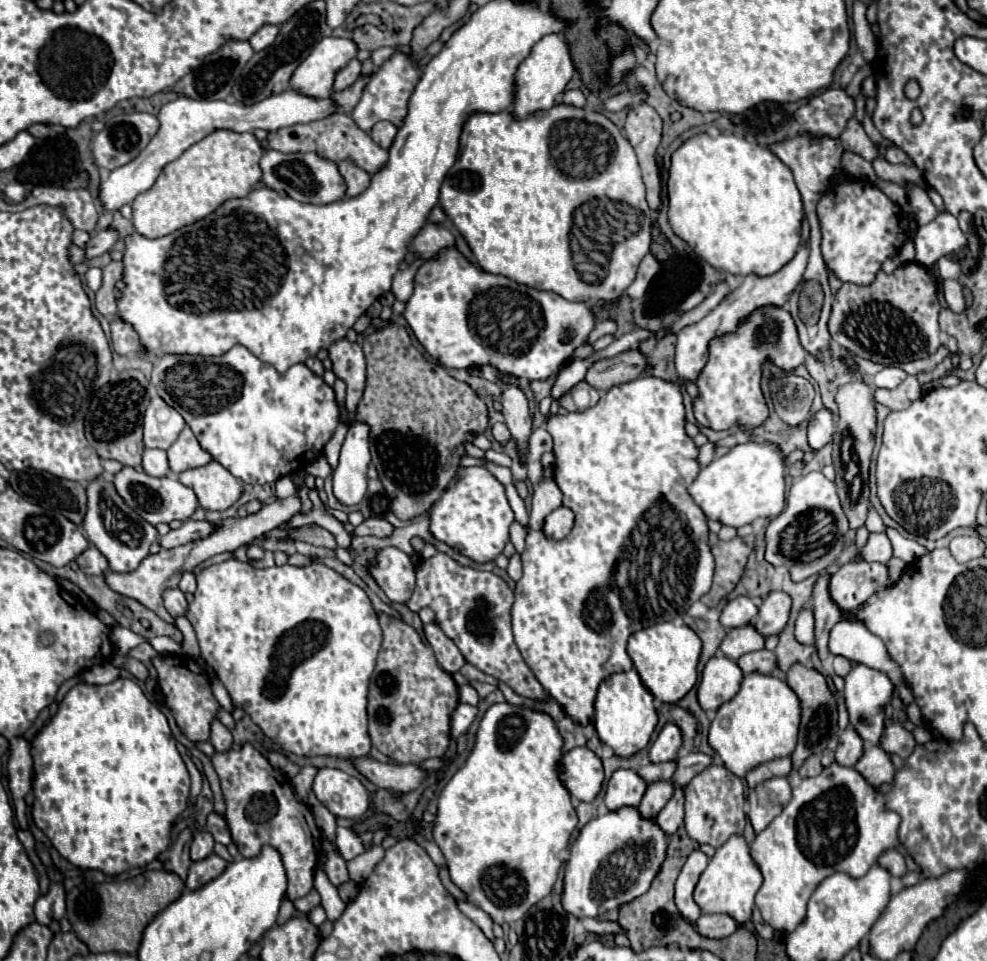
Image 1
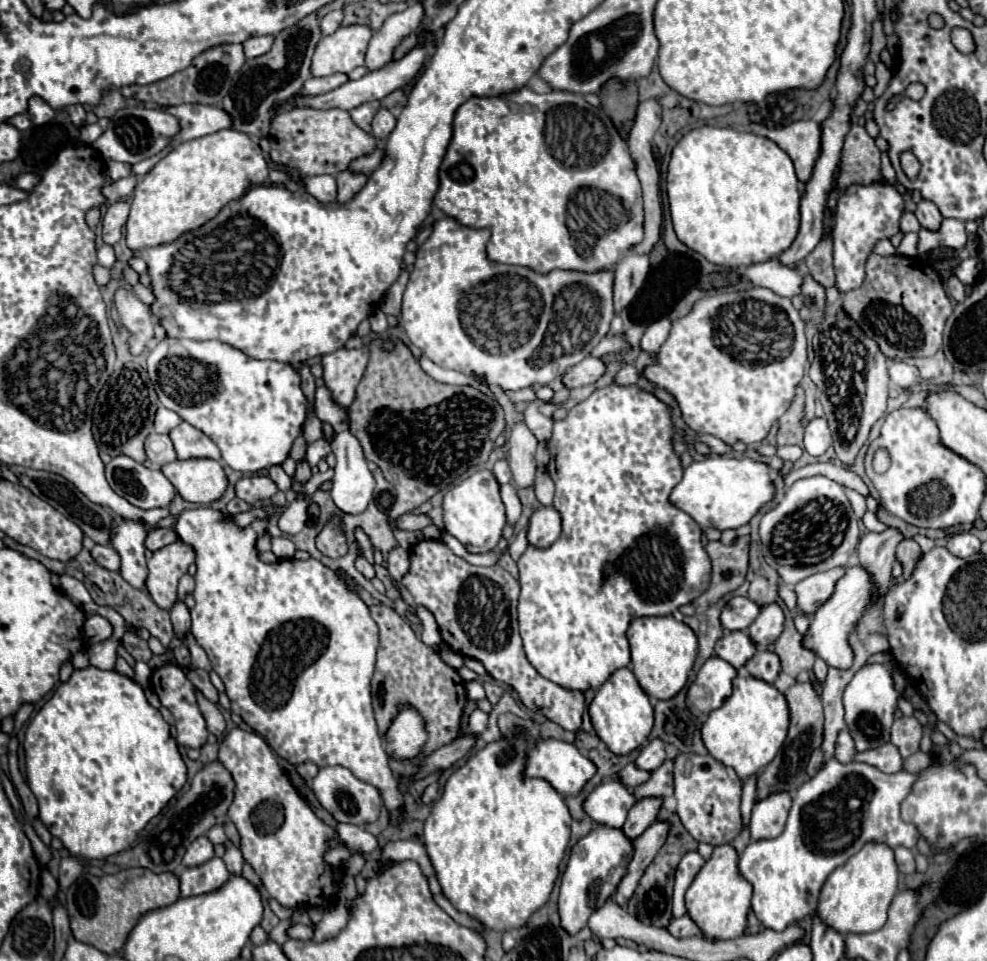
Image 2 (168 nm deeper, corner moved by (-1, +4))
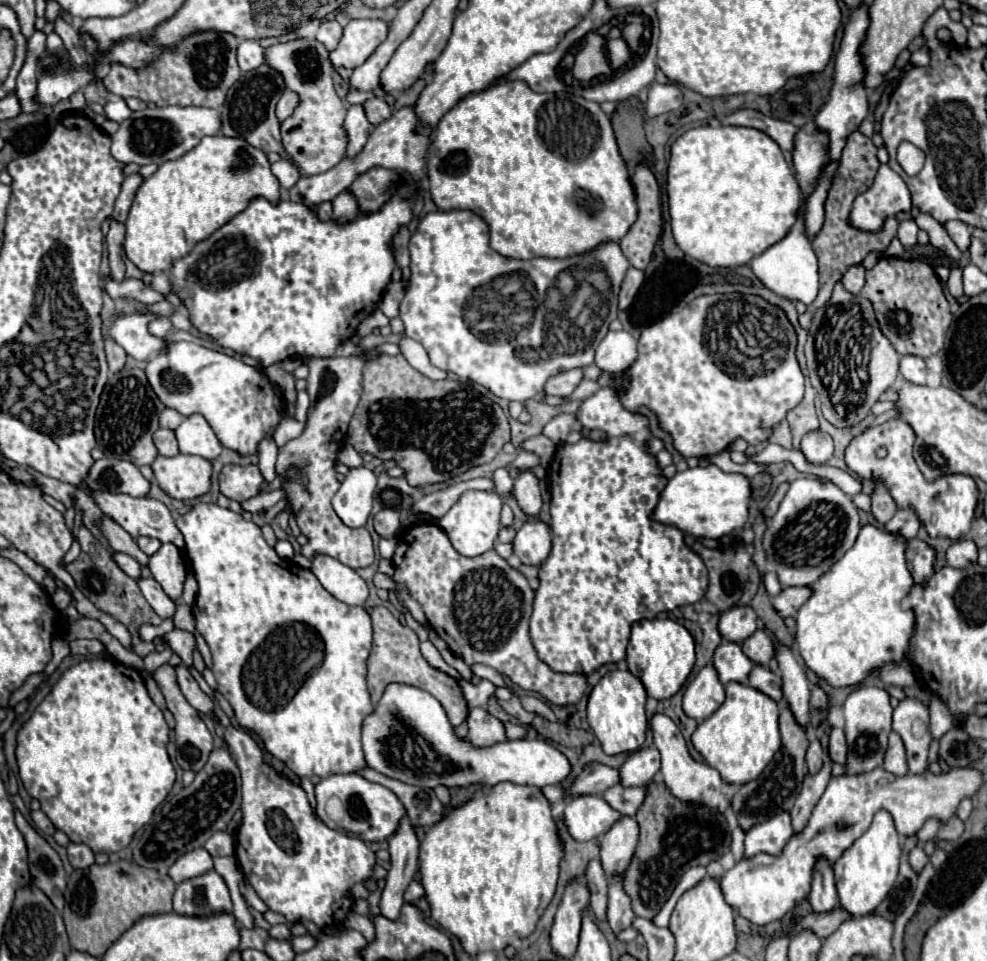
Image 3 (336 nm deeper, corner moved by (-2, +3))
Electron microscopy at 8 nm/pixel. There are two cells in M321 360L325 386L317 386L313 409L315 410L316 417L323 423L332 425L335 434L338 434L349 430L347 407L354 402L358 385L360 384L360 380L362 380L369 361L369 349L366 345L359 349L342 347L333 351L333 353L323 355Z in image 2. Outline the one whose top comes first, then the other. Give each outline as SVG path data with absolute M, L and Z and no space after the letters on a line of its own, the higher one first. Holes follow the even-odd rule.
M368 346L359 349L342 347L323 355L321 360L323 380L335 403L344 408L349 407L354 402L358 385L369 361Z
M317 386L315 391L315 415L323 423L328 423L334 428L335 434L349 430L349 418L347 408L335 403L330 389L326 386Z

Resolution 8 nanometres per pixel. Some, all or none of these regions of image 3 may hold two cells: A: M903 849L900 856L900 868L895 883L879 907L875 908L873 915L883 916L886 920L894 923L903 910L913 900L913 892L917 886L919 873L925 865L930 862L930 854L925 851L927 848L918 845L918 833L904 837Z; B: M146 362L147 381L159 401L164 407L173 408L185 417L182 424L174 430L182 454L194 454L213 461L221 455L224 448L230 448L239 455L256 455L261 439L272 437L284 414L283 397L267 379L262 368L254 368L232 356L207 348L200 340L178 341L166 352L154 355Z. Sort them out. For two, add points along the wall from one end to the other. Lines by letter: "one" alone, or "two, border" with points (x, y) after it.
A: two, border (918, 845), (907, 854), (907, 861), (918, 873)
B: two, border (185, 417), (191, 413), (199, 413), (209, 424), (218, 441), (224, 447)

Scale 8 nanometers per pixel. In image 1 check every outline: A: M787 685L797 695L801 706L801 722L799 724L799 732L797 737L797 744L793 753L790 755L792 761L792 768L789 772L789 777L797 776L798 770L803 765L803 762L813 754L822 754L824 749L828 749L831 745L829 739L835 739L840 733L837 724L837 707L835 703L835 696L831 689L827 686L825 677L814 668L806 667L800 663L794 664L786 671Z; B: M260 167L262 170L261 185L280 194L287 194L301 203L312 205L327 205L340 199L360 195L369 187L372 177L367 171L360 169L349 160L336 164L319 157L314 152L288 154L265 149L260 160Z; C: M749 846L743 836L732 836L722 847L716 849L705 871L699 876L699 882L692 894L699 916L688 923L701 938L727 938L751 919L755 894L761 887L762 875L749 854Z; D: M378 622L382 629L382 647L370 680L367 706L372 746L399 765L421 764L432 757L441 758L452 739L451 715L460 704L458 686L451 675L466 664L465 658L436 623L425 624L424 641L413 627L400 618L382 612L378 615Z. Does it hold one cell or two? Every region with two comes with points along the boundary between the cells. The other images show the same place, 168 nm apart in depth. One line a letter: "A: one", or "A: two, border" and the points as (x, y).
A: one
B: two, border (338, 164), (338, 172), (344, 181), (345, 197)
C: two, border (699, 913), (723, 913), (732, 918), (738, 926)
D: two, border (427, 641), (438, 664), (451, 674)

